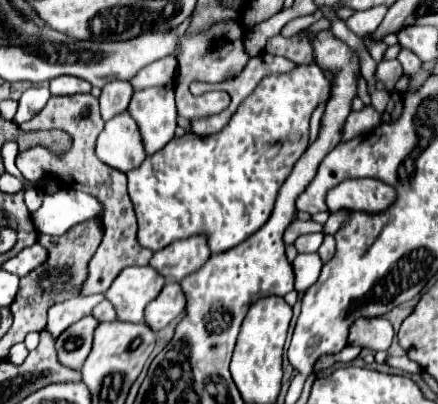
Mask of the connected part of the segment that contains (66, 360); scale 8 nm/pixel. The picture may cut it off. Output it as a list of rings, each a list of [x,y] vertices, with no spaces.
[[[88,314],[82,320],[74,322],[72,326],[68,326],[58,338],[56,338],[56,350],[58,350],[58,358],[64,366],[80,370],[84,360],[90,354],[92,348],[92,336],[94,330],[98,326],[98,320]]]

